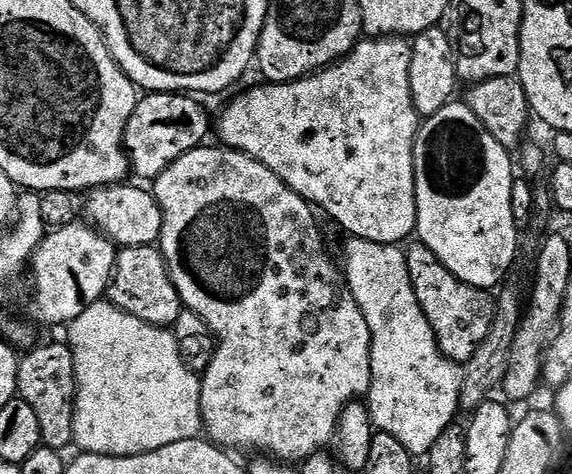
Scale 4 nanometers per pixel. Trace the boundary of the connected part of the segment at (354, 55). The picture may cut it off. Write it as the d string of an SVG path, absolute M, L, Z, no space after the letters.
M369 37L358 42L357 46L344 59L332 67L326 67L314 74L306 75L303 79L296 79L293 83L266 82L261 85L265 87L255 87L251 91L245 91L222 113L218 123L216 120L216 134L217 131L221 134L220 142L229 150L242 151L243 154L250 155L255 161L267 165L267 169L271 169L271 173L275 173L275 177L279 177L291 190L299 193L299 197L306 199L314 208L322 207L346 231L346 236L376 243L404 244L416 232L419 222L417 186L413 172L413 142L417 139L419 116L412 103L408 76L412 59L410 48L410 40L405 37Z

